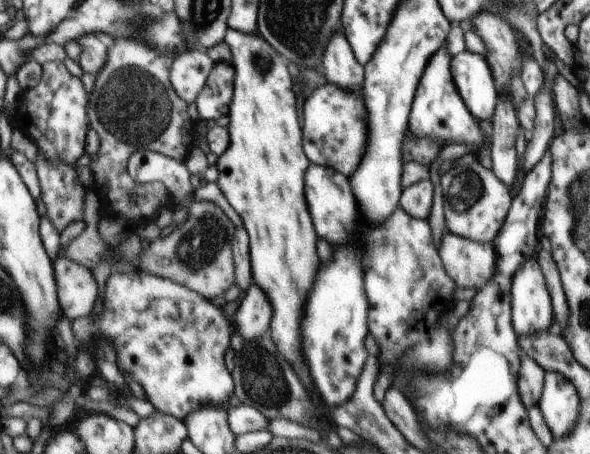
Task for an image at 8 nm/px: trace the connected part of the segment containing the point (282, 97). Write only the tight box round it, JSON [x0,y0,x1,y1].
[216,28,319,386]

